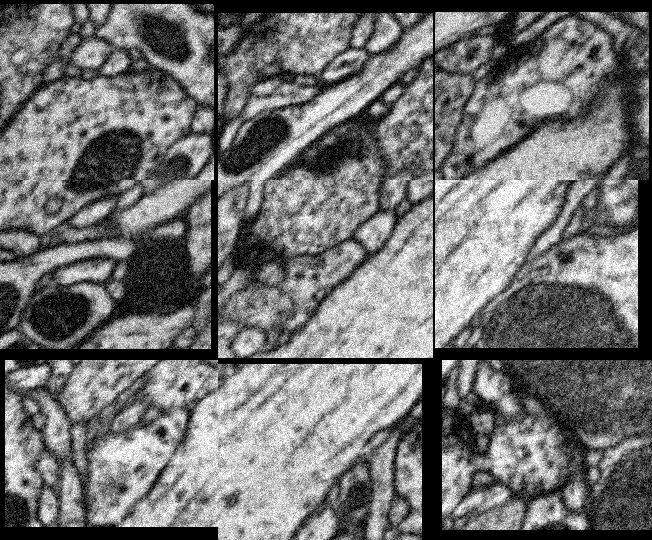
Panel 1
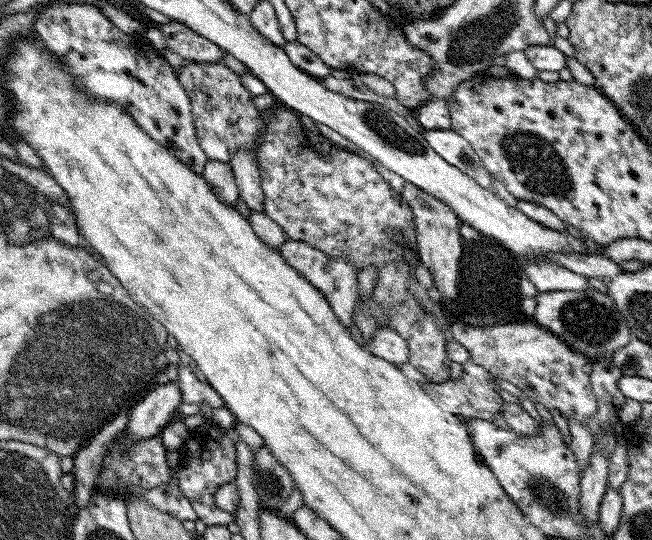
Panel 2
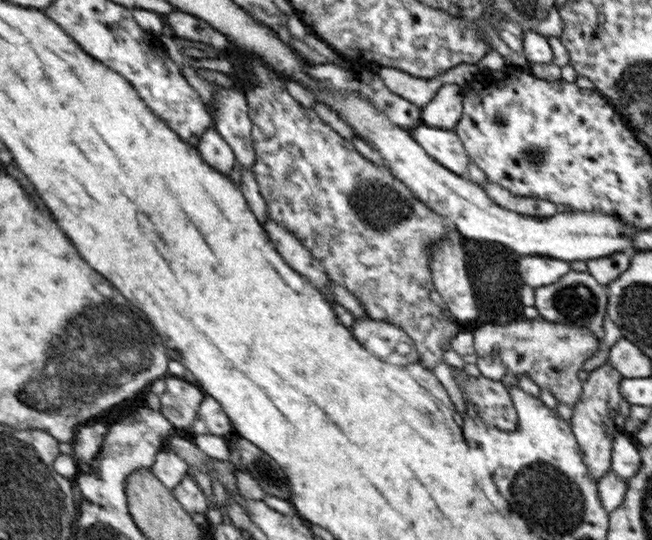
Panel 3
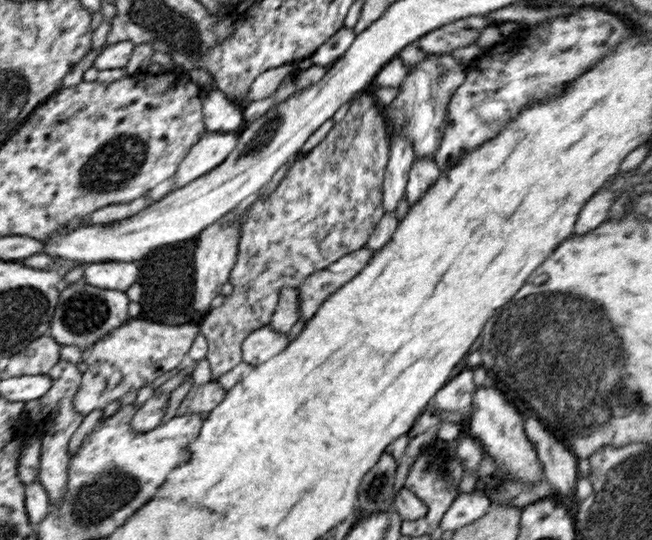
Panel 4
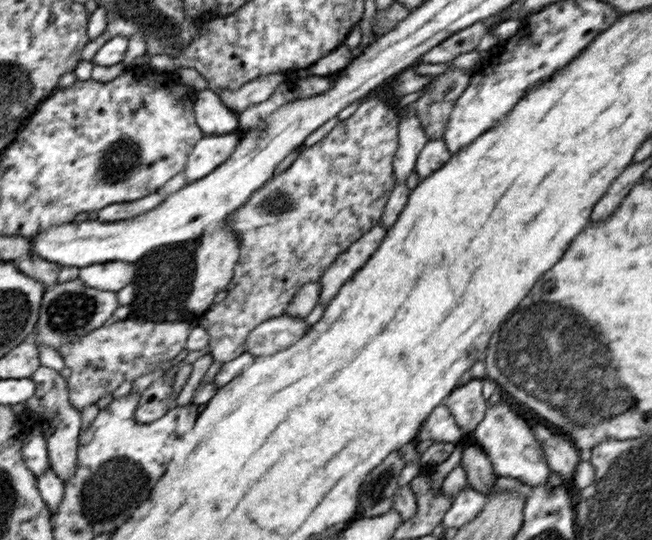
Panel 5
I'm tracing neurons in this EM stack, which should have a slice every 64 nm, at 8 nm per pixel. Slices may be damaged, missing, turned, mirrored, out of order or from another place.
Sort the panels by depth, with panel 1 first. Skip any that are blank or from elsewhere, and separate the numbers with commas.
1, 2, 4, 5, 3

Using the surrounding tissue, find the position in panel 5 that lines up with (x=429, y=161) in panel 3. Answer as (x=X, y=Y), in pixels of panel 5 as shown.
(x=230, y=166)

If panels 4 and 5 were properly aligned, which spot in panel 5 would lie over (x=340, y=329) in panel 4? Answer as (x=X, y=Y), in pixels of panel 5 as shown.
(x=353, y=324)

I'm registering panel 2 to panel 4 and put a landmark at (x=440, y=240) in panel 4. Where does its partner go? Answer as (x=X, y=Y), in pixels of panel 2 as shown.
(x=204, y=235)

